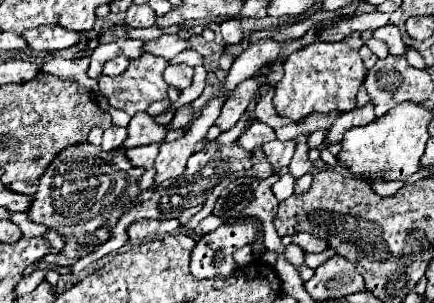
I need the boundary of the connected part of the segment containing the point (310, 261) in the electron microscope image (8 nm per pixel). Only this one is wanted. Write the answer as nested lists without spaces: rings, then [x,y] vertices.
[[[325,249],[325,251],[321,251],[321,253],[309,253],[307,257],[305,257],[305,265],[307,267],[311,267],[311,269],[317,269],[323,261],[327,261],[329,257],[333,257],[333,249]]]

